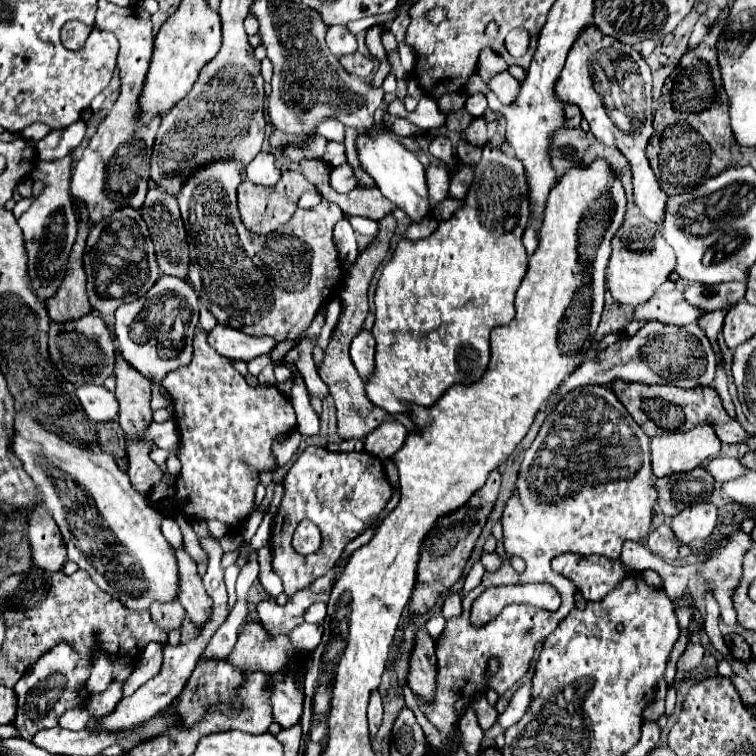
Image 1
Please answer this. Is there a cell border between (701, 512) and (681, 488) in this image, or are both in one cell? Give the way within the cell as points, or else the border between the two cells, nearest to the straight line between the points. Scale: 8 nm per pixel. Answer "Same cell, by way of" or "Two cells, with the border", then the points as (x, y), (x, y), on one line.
Two cells, with the border (669, 520), (690, 505), (710, 500)

